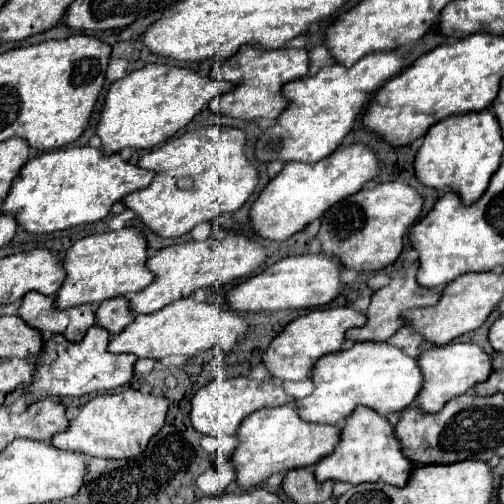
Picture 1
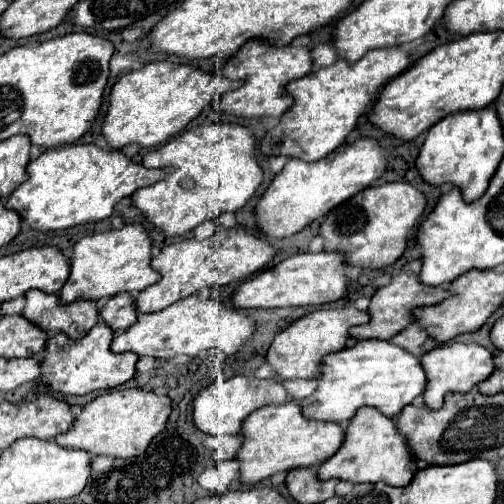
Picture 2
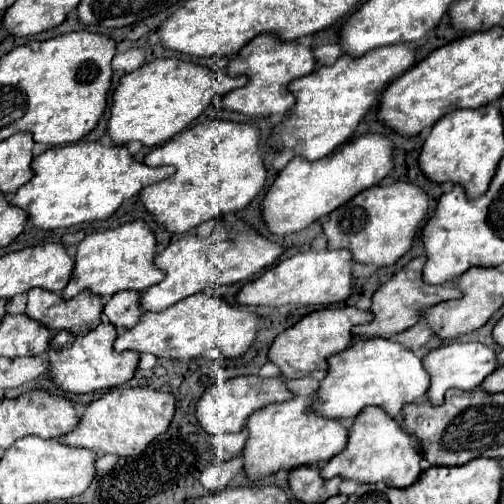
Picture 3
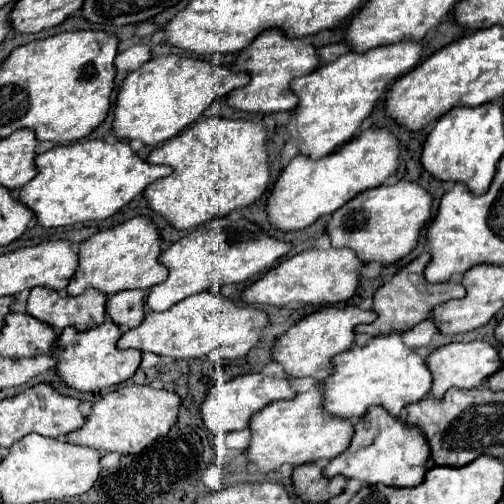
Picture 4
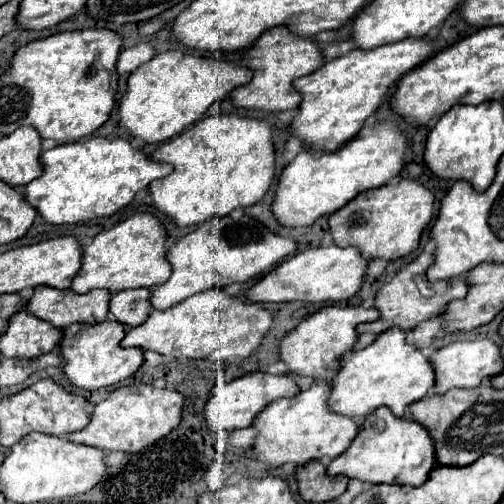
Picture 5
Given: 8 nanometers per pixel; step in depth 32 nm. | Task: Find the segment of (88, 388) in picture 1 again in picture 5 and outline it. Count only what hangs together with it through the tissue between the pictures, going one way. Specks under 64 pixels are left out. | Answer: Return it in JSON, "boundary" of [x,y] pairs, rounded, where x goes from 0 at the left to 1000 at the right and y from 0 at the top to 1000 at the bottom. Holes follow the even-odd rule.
{"boundary":[[[206,635],[194,643],[143,643],[127,655],[119,698],[131,710],[127,738],[139,758],[167,774],[222,766],[238,754],[258,750],[286,718],[286,690],[246,690],[238,675],[250,667],[246,643],[234,635]]]}

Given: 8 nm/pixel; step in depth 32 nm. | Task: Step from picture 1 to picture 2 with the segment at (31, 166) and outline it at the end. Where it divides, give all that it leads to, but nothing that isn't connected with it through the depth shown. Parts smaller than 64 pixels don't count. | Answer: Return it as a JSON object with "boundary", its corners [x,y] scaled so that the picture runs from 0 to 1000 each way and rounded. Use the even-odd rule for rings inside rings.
{"boundary":[[[139,286],[99,294],[63,317],[56,325],[56,357],[24,381],[12,409],[40,421],[44,437],[71,456],[123,456],[214,433],[238,397],[258,393],[278,373],[333,345],[333,333],[306,337],[262,321],[242,298],[198,294],[190,286]]]}

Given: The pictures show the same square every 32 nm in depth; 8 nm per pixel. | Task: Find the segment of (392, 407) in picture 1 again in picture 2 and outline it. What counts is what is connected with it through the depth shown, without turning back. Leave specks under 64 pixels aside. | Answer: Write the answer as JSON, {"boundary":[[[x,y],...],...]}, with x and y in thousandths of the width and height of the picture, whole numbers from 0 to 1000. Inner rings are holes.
{"boundary":[[[710,675],[702,687],[643,710],[631,770],[603,794],[603,825],[687,837],[710,817],[710,810],[742,806],[766,825],[786,829],[806,802],[817,802],[841,782],[845,762],[849,750],[833,714],[778,675]]]}

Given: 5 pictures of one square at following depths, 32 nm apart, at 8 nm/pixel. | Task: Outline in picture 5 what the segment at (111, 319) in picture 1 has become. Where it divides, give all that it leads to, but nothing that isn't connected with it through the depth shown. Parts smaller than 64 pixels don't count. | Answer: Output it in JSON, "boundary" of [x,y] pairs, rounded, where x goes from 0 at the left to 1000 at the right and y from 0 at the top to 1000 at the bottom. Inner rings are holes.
{"boundary":[[[270,571],[270,575],[242,575],[230,579],[218,595],[218,619],[226,631],[258,651],[282,643],[294,623],[306,615],[302,599],[302,575],[298,571]]]}

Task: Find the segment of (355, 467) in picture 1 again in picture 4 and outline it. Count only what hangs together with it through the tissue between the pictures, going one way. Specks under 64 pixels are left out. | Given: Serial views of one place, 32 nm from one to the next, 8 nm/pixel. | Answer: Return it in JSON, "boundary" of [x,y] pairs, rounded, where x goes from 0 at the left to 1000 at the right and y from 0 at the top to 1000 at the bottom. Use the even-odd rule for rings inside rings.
{"boundary":[[[754,806],[734,810],[730,821],[706,841],[694,889],[647,921],[643,944],[698,940],[687,948],[706,948],[730,960],[762,956],[770,964],[825,964],[837,960],[853,917],[853,885],[841,857],[817,841],[798,837],[794,829],[782,829]]]}

